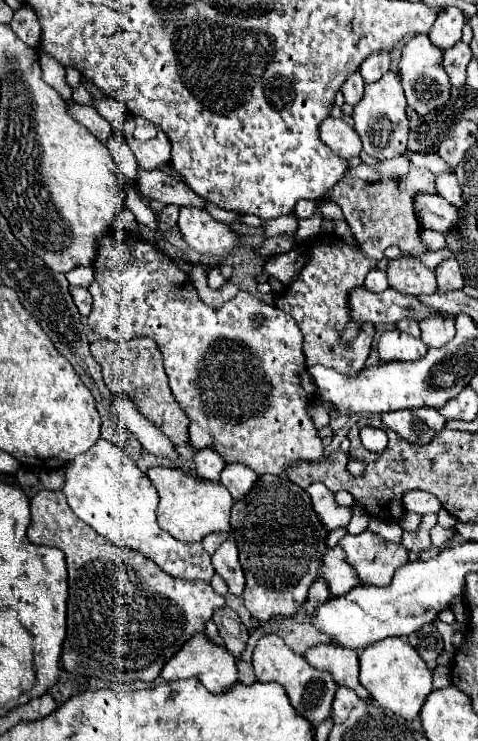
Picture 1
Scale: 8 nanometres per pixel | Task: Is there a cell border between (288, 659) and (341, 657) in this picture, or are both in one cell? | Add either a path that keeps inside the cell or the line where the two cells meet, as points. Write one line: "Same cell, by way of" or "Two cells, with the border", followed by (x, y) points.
Two cells, with the border (304, 655), (312, 666), (320, 670), (327, 670), (333, 676), (337, 686)

